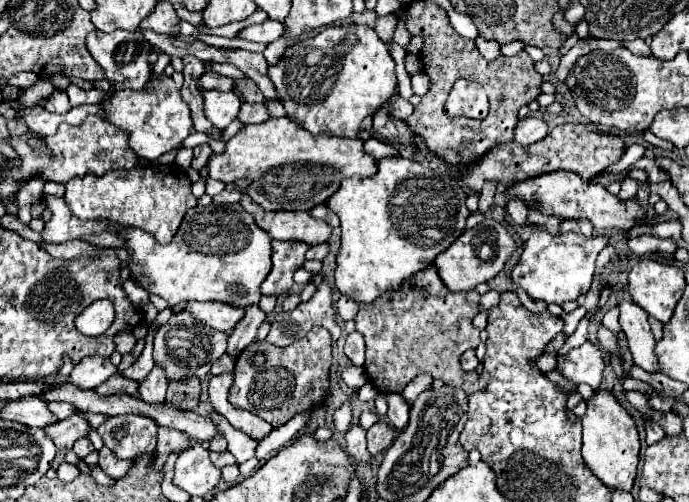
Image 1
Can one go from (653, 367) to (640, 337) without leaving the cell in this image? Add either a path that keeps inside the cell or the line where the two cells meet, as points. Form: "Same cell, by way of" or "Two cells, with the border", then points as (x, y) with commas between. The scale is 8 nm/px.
Same cell, by way of (644, 353)

